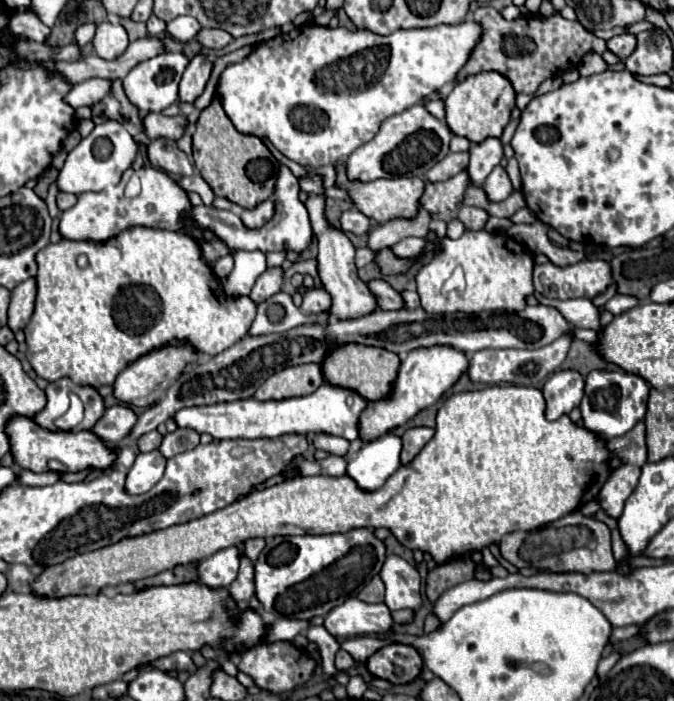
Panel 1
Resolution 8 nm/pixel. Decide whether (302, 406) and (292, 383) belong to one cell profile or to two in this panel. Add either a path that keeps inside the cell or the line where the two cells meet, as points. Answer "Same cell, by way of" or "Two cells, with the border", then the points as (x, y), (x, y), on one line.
Two cells, with the border (253, 398), (259, 401), (268, 401), (304, 397), (314, 393), (319, 388), (319, 385), (322, 385), (323, 381), (326, 380)

